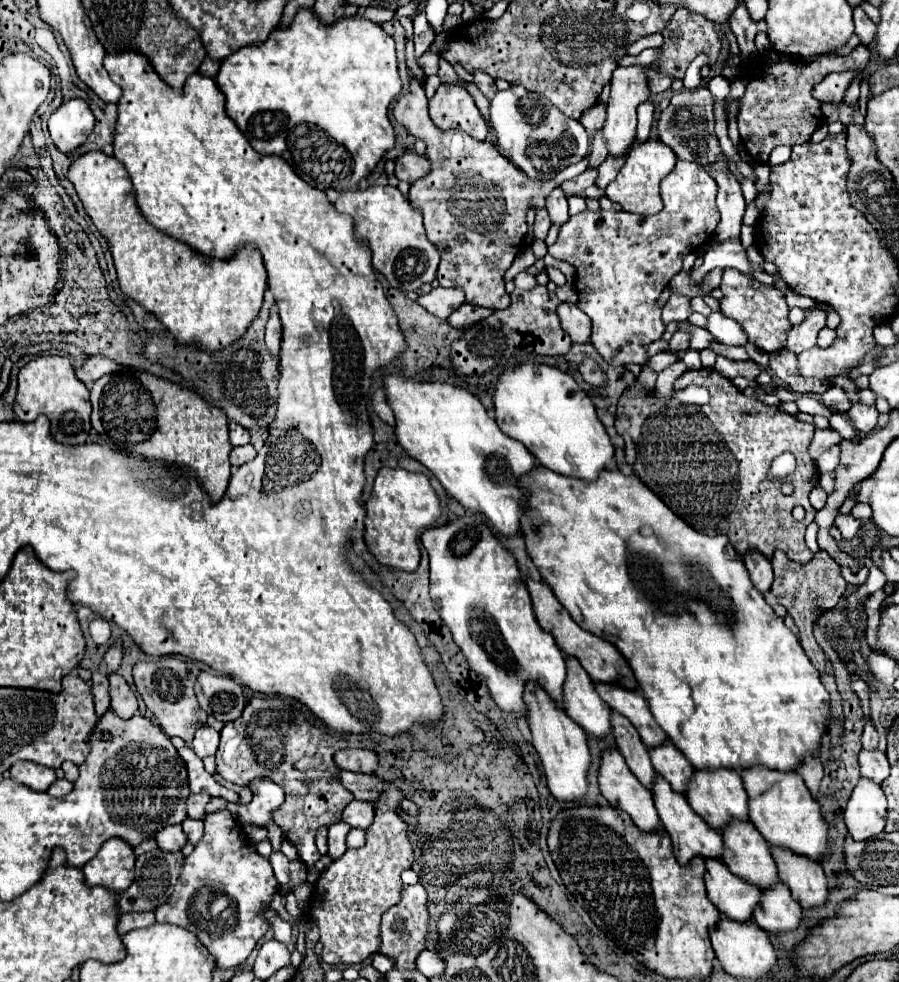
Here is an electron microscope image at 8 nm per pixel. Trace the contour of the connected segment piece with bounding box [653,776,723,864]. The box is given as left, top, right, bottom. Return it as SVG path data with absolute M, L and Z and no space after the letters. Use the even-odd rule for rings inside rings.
M657 776L653 788L655 788L653 790L655 808L659 812L659 818L661 818L663 826L665 826L665 830L669 832L669 836L673 840L675 858L679 860L679 864L689 864L695 856L721 860L723 858L723 838L721 838L721 834L715 832L713 828L707 828L707 822L691 810L691 806L687 804L687 798L679 796L679 792L673 792L671 786L663 778Z

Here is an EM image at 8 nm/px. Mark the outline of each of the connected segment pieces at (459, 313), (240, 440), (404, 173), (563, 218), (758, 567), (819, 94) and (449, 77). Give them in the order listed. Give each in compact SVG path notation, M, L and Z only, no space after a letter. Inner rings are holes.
M461 304L449 318L447 322L455 328L467 328L479 320L483 320L485 316L489 316L493 310L489 308L479 308L479 306L471 306L471 304Z
M229 422L229 434L231 434L231 444L233 446L243 446L243 444L249 442L249 432L237 422Z
M407 152L401 158L395 160L395 176L399 180L405 180L409 184L413 184L415 180L427 176L431 170L429 162L425 156L417 156L415 152Z
M553 190L547 198L547 212L551 216L551 222L555 226L563 226L567 220L569 220L569 214L567 214L567 198L561 190Z
M747 552L747 556L743 558L743 562L745 562L747 570L749 570L753 586L761 594L767 594L769 588L771 588L771 584L773 584L773 568L771 568L769 558L765 558L759 552Z
M847 70L847 72L833 72L827 74L815 88L813 88L813 96L819 102L831 102L831 104L839 104L847 92L847 88L851 86L851 82L855 80L857 70Z
M439 60L439 76L441 76L441 82L451 82L451 84L457 84L457 74L453 70L453 66L445 60Z

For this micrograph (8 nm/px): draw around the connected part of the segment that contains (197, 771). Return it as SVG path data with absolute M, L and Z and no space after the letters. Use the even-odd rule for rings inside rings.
M185 748L185 750L179 750L181 758L185 760L187 764L187 772L189 772L189 788L191 792L209 792L211 796L221 796L225 798L227 802L237 802L239 804L239 794L233 792L233 790L227 790L225 786L217 784L213 780L213 776L205 770L203 766L203 760L191 750L191 748Z

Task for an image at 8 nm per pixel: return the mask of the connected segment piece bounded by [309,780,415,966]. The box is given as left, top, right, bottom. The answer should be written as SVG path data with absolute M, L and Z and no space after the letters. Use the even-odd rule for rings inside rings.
M383 780L383 792L375 806L375 820L373 824L365 830L367 832L367 842L359 850L347 850L341 858L333 860L329 868L325 868L319 874L319 880L315 882L315 888L309 898L309 918L317 924L319 928L319 942L323 944L323 962L335 966L335 964L359 964L373 956L379 950L381 936L381 916L387 912L391 906L395 906L401 900L401 890L403 890L403 880L401 872L411 868L415 862L413 854L413 844L409 842L409 826L397 812L401 800L405 798L395 784Z

